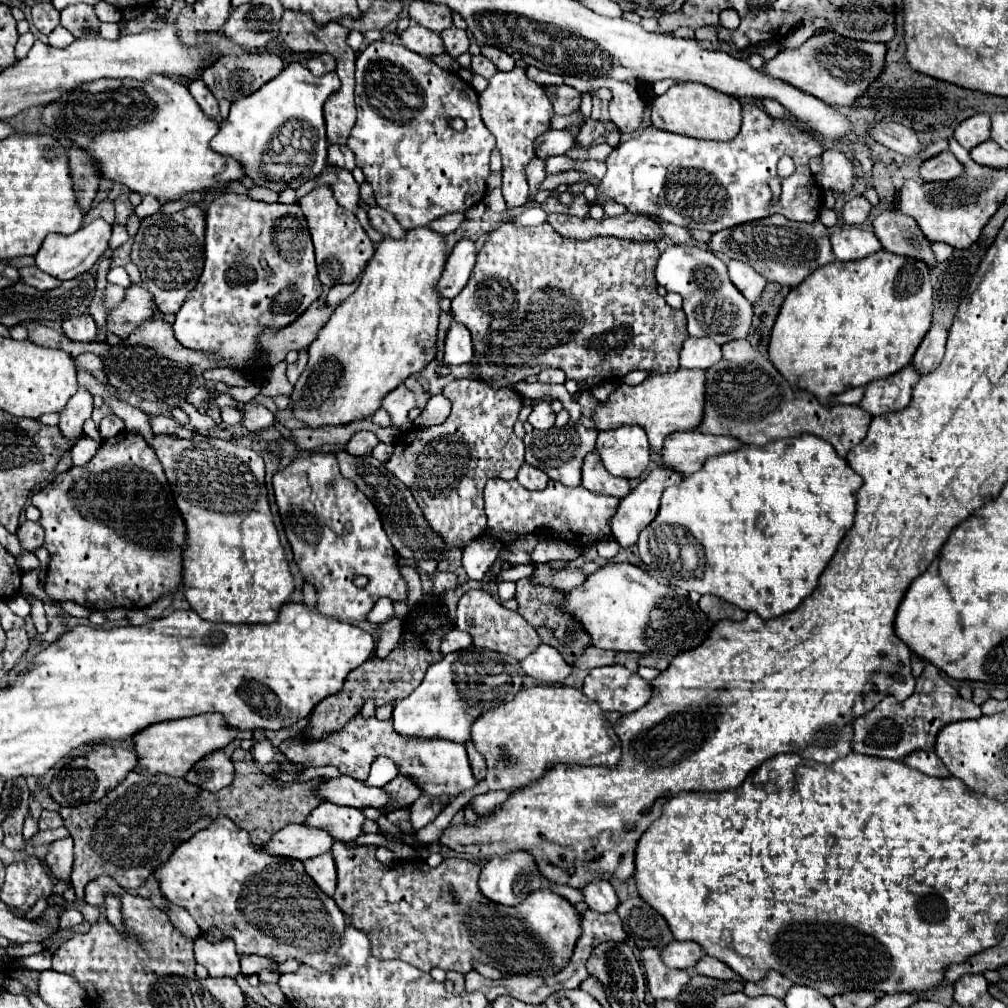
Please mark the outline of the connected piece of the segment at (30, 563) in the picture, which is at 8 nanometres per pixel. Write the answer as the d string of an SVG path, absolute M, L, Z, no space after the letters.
M25 551L22 556L22 561L17 561L16 564L19 568L21 568L22 572L30 571L32 569L40 569L39 570L39 579L41 579L44 575L44 570L40 565L36 555L33 552Z

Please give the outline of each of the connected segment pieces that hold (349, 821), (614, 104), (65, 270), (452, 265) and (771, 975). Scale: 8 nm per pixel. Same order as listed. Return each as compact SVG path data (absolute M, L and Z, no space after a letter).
M324 801L306 819L306 825L326 829L334 839L354 841L364 835L364 813L356 807L338 807L336 803Z
M606 77L590 78L588 91L608 87L612 91L610 99L610 119L616 123L616 127L622 133L632 133L638 129L644 113L644 101L640 99L638 91L634 85L616 81L616 79Z
M94 219L92 223L84 225L82 229L78 229L72 235L48 235L44 239L44 245L40 247L38 255L36 255L36 267L60 281L64 279L72 279L88 269L92 269L92 265L102 257L102 253L108 249L108 241L112 235L112 227L104 221L104 219Z
M462 239L456 243L456 247L452 249L446 261L442 279L438 283L438 291L442 297L454 299L466 287L472 275L472 269L476 265L476 257L478 257L478 251L472 239Z
M768 971L768 975L766 975L760 983L746 983L744 993L746 993L748 997L772 995L772 997L782 999L790 985L792 985L792 983L790 983L786 977L782 977L778 971Z

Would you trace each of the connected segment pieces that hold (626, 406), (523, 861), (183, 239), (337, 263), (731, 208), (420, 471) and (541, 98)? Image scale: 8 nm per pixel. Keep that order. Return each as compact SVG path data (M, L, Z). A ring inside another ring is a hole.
M678 369L674 373L650 375L644 383L630 387L620 385L606 403L596 405L594 423L598 431L618 429L622 425L640 425L646 429L650 451L660 453L664 439L676 431L696 429L700 419L704 419L704 387L706 387L706 371Z
M512 851L484 865L478 887L490 901L518 905L532 891L542 889L542 875L528 851Z
M188 205L186 209L182 209L174 215L156 213L156 215L146 217L142 221L136 241L132 245L132 263L140 269L142 285L154 295L154 301L156 301L158 309L162 311L162 315L172 317L182 307L186 293L190 291L190 287L194 289L194 285L202 273L202 265L204 265L204 211L196 205Z
M316 187L308 195L304 195L300 199L300 207L308 221L308 229L314 241L320 283L324 287L352 283L364 271L368 259L374 255L374 243L370 241L368 233L356 219L356 215L350 211L344 211L344 207L336 203L328 187Z
M744 103L740 133L730 141L704 141L676 133L666 133L656 127L646 127L638 137L632 137L620 143L618 147L614 147L606 159L608 171L598 185L600 195L596 195L596 201L592 205L604 205L604 201L616 201L622 203L630 213L656 215L662 221L680 225L684 229L706 229L710 233L718 233L722 229L736 227L748 221L756 221L772 213L780 213L792 221L812 223L818 219L822 207L822 189L816 185L808 169L808 159L822 155L822 151L824 149L820 139L812 137L806 129L798 127L796 123L786 125L780 119L772 119L756 103ZM782 155L792 157L792 161L796 163L796 171L790 177L780 179L782 195L780 201L772 205L770 203L772 191L768 187L768 179L778 177L776 163Z
M454 379L444 387L444 397L452 403L452 413L442 425L434 427L416 427L396 441L394 453L384 463L384 467L400 479L414 495L418 507L424 511L424 519L436 531L446 545L450 547L466 547L470 541L478 539L486 533L486 513L482 491L490 477L516 479L518 469L524 463L524 443L512 431L518 421L518 413L522 409L520 395L510 387L492 387L480 379Z
M522 67L512 71L498 71L488 87L480 93L482 121L496 137L496 149L500 151L504 171L502 171L502 193L508 207L520 207L528 203L528 181L524 175L526 165L536 157L536 139L550 129L550 119L554 117L552 103L542 85L526 77Z

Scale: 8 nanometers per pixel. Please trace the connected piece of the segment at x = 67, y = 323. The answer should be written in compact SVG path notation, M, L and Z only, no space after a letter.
M80 315L80 317L68 317L62 323L64 335L72 341L86 341L92 343L98 337L98 327L90 315Z

